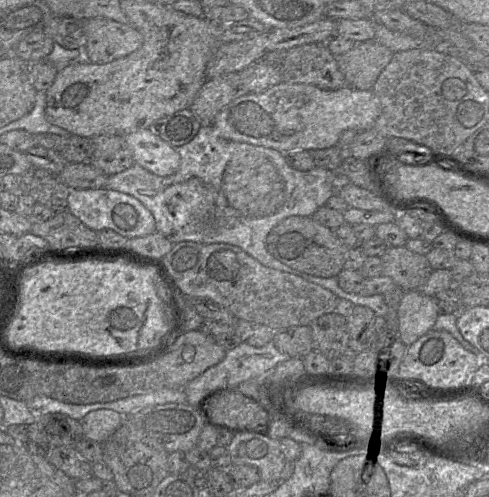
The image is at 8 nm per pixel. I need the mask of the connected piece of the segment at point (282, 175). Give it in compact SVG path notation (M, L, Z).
M202 125L190 142L176 149L180 156L180 165L174 174L157 176L140 165L133 164L120 173L108 176L105 188L131 195L139 200L152 213L156 231L173 244L192 241L237 246L266 267L300 276L328 289L338 298L346 299L354 305L370 308L375 316L385 317L387 304L383 295L362 296L345 292L339 286L337 277L323 278L295 270L277 260L266 249L266 237L278 223L289 216L311 217L336 193L330 185L330 170L315 167L309 171L298 171L288 165L285 155L281 152L262 146L225 140L216 133L212 125Z

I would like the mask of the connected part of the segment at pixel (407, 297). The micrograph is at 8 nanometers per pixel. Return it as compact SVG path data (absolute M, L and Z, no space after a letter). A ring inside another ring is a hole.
M418 290L405 291L398 306L397 337L407 347L431 331L439 316L435 298Z

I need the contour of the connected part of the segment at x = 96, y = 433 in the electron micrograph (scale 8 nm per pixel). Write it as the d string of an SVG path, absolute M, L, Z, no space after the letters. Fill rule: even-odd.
M100 409L89 412L82 420L84 437L104 443L120 427L124 417L113 410Z

